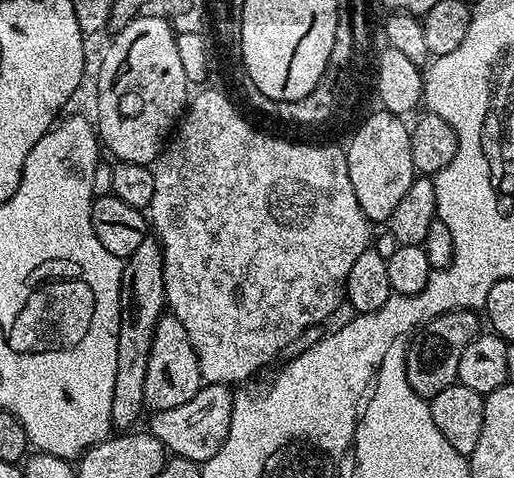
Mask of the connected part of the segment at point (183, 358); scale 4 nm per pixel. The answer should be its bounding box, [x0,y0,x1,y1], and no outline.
[144,314,203,412]

